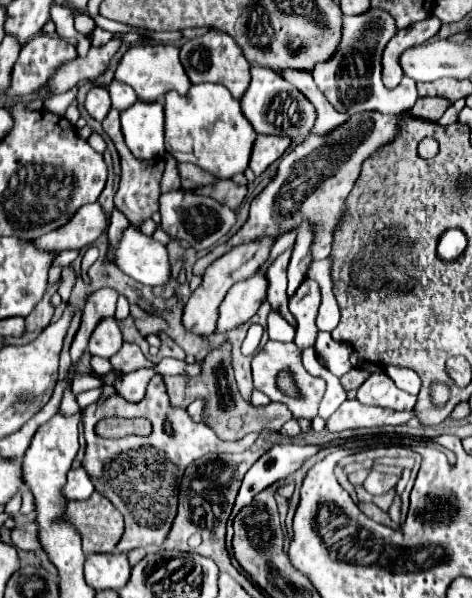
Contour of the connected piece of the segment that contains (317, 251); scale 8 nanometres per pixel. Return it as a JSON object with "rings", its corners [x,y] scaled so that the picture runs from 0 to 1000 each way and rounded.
{"rings":[[[788,186],[754,189],[742,196],[733,209],[725,209],[725,216],[712,216],[712,222],[699,222],[699,229],[653,226],[636,242],[602,256],[589,279],[589,293],[534,336],[525,370],[508,380],[508,386],[496,396],[487,396],[483,406],[453,413],[441,426],[419,433],[411,443],[411,460],[432,460],[436,446],[462,430],[470,430],[475,423],[483,423],[492,413],[534,403],[534,396],[555,396],[555,393],[593,396],[610,383],[631,383],[640,366],[657,363],[657,356],[674,356],[674,410],[665,410],[665,443],[661,443],[657,463],[669,463],[674,470],[682,470],[682,510],[674,520],[669,543],[678,554],[703,557],[720,537],[716,507],[703,487],[708,470],[703,470],[703,460],[695,457],[695,433],[699,433],[695,420],[703,413],[703,393],[708,393],[712,376],[725,373],[733,329],[754,296],[763,293],[767,269],[784,263],[792,249],[805,249],[809,242],[818,242],[818,236],[835,232],[835,222],[843,222],[843,199],[852,196],[809,192],[809,189],[788,189]]]}

